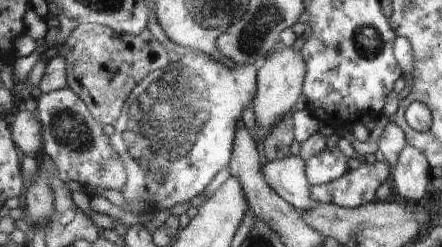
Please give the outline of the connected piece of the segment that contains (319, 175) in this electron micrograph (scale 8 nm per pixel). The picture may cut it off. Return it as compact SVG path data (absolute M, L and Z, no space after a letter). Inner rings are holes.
M337 146L317 152L305 160L308 182L311 186L320 186L340 178L349 168L348 159Z

